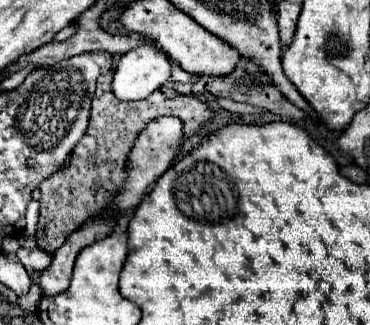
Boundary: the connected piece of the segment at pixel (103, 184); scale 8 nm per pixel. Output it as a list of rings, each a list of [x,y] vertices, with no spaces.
[[[113,72],[101,76],[97,80],[97,90],[93,96],[93,106],[91,106],[91,118],[89,118],[89,128],[81,142],[73,148],[67,164],[43,180],[39,184],[41,190],[41,212],[39,212],[39,228],[37,228],[37,246],[49,254],[53,254],[65,240],[67,236],[77,230],[87,218],[97,216],[117,192],[125,180],[125,162],[127,154],[137,138],[137,134],[145,128],[145,124],[153,118],[159,116],[179,116],[185,124],[185,136],[191,136],[199,124],[205,124],[211,118],[211,108],[203,100],[195,96],[183,96],[179,94],[177,98],[169,100],[163,96],[161,90],[153,92],[147,100],[141,102],[121,102],[113,96],[111,92],[111,78]]]

